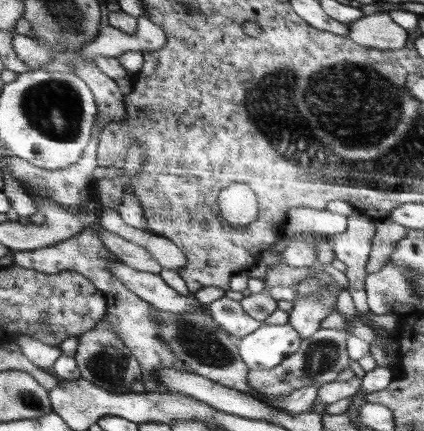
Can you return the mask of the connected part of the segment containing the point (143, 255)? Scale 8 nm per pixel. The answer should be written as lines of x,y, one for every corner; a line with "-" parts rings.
104,227
99,228
98,234
101,235
101,241
104,242
105,247
123,263
142,272
160,275
163,269
161,264
143,246
130,242

